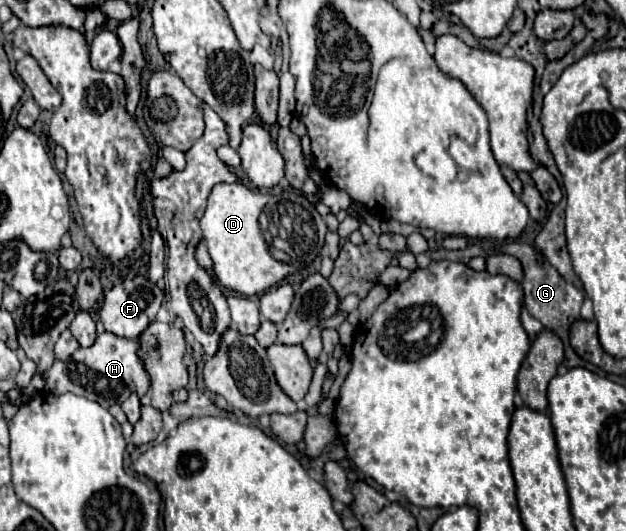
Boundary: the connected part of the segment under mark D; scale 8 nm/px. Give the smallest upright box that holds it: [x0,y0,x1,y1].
[201,184,293,296]

